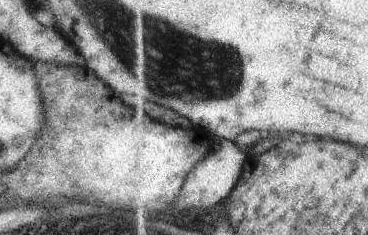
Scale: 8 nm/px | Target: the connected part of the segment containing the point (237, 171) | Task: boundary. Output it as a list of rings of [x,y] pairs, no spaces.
[[[228,139],[219,140],[215,151],[194,172],[191,172],[177,202],[183,208],[211,208],[215,204],[226,202],[234,192],[239,178],[243,175],[243,170],[249,168],[245,160],[247,156],[243,148],[237,148]]]

